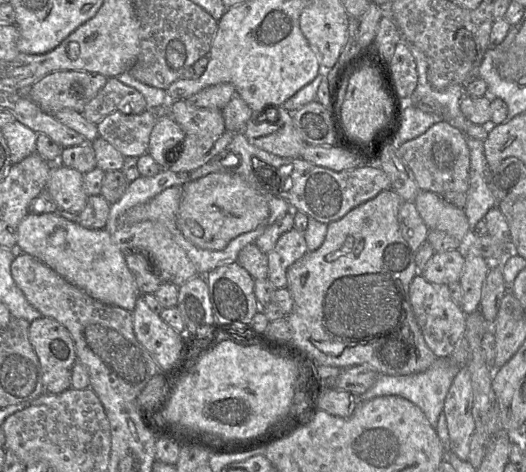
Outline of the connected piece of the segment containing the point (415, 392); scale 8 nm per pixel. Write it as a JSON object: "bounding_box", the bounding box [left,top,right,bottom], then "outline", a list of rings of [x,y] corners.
{"bounding_box":[358,357,462,428],"outline":[[[449,357],[437,359],[433,365],[419,373],[408,375],[379,375],[374,385],[365,393],[358,395],[361,401],[379,396],[395,395],[406,398],[417,405],[426,416],[430,425],[436,428],[438,417],[443,412],[444,400],[452,381],[462,366],[452,363]]]}

